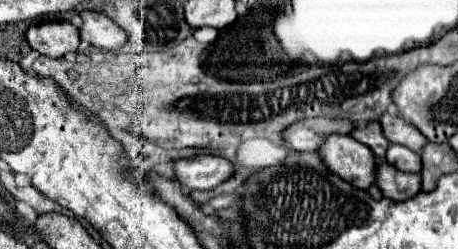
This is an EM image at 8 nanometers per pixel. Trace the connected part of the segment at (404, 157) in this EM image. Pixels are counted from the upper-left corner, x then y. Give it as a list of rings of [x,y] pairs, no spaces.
[[[399,144],[389,146],[387,162],[391,166],[395,166],[397,170],[403,170],[403,172],[419,172],[421,170],[421,156],[411,152],[405,146],[399,146]]]

